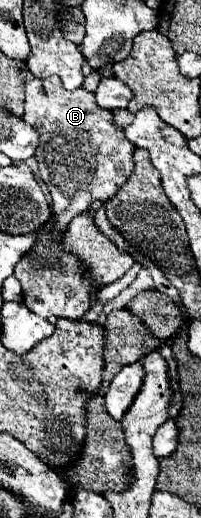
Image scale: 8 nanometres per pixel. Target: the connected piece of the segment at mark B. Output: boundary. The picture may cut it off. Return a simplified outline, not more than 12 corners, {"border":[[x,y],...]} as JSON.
{"border":[[34,79],[24,121],[58,231],[134,171],[134,143],[86,89]]}

